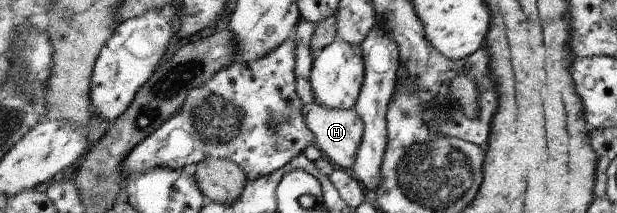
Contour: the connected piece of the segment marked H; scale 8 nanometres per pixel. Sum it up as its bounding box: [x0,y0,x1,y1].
[302,104,363,169]

